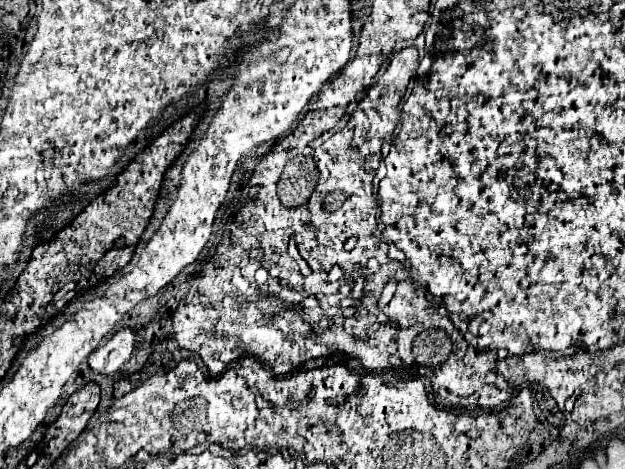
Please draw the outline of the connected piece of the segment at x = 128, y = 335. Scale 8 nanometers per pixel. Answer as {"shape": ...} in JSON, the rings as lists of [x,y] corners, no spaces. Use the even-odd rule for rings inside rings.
{"shape":[[[120,329],[118,333],[112,335],[112,339],[108,339],[88,357],[88,367],[96,373],[110,375],[130,359],[132,349],[134,349],[134,331]]]}

